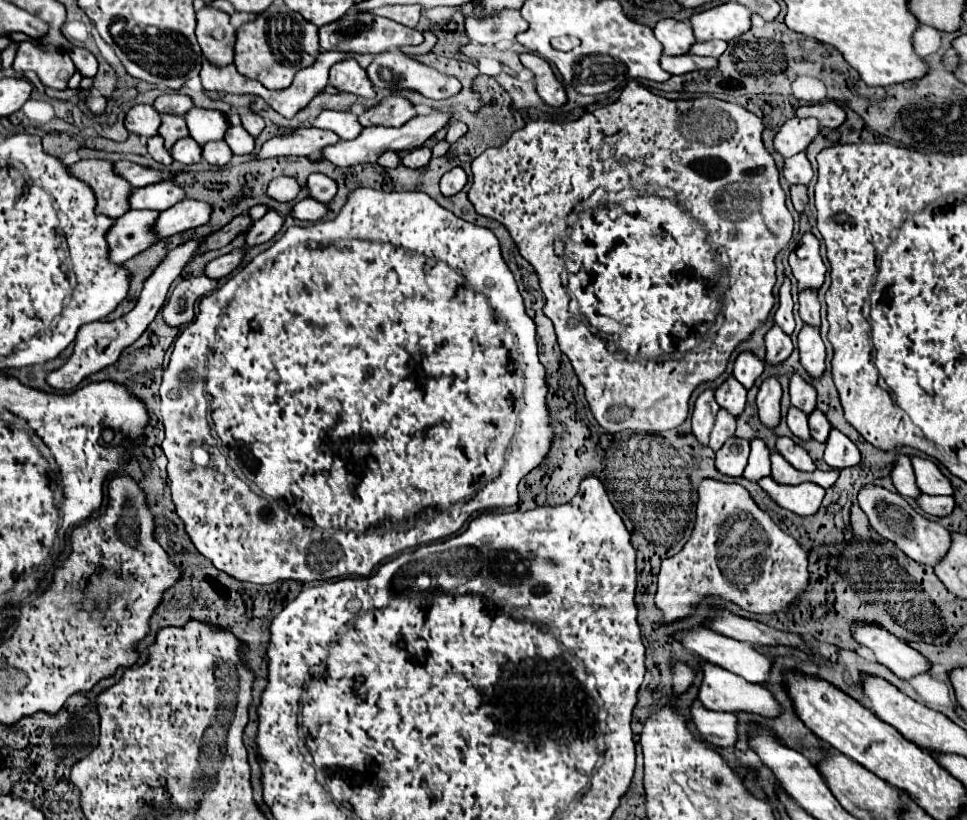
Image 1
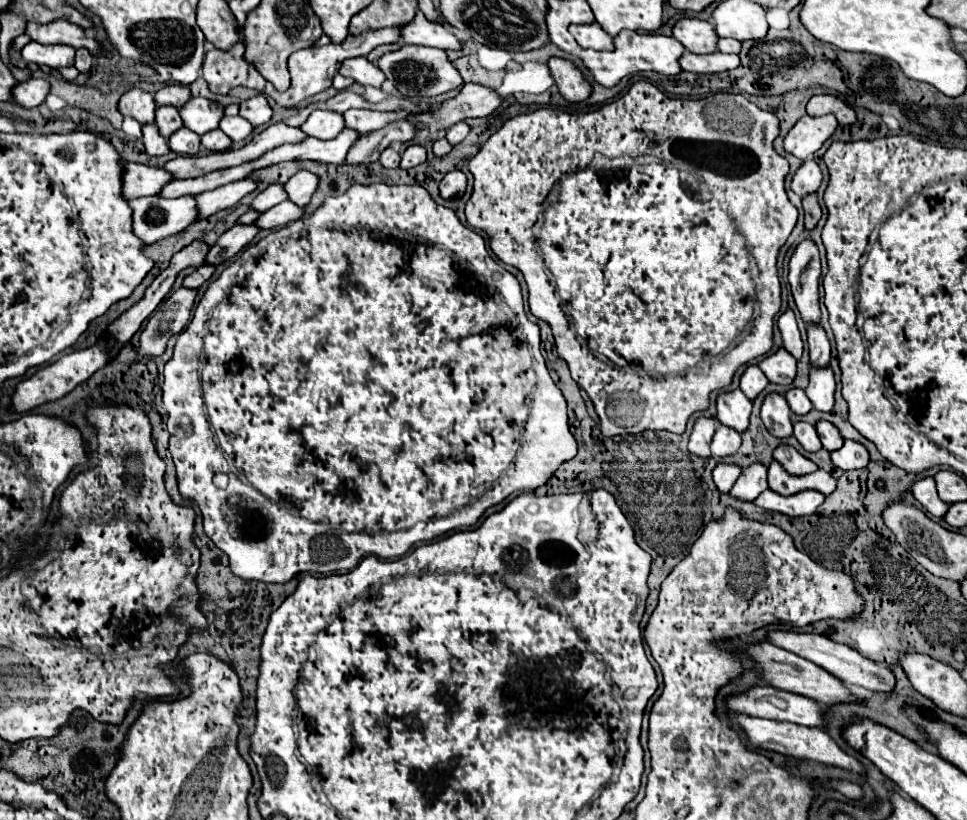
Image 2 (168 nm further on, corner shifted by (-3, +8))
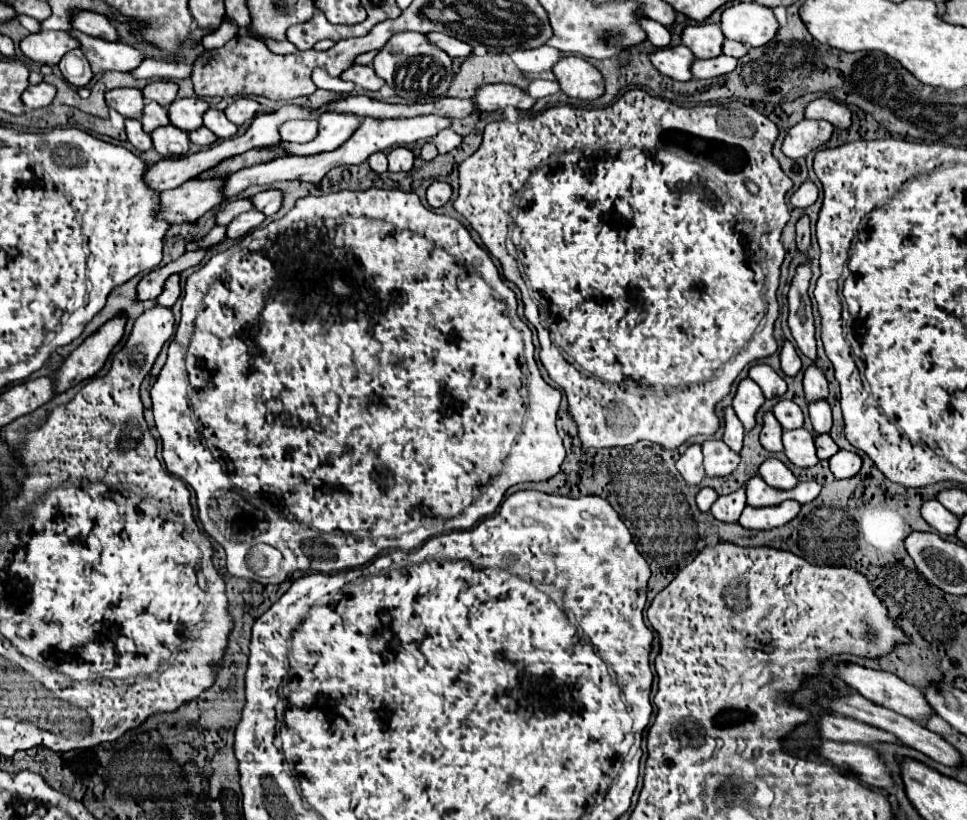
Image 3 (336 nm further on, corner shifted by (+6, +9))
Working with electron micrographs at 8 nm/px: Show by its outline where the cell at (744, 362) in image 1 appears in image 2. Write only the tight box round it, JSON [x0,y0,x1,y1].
[740,366,768,400]

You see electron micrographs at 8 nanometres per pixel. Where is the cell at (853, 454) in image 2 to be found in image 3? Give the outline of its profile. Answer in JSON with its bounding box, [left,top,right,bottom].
[829,449,861,479]

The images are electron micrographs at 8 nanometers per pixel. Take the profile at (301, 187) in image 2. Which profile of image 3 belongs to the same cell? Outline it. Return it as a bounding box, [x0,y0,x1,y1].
[251,189,283,217]

